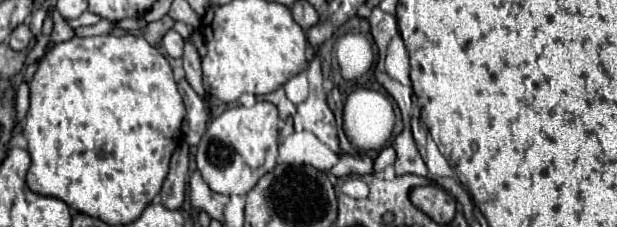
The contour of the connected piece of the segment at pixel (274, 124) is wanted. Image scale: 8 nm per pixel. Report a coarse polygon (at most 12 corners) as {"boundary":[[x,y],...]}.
{"boundary":[[271,102],[217,116],[197,170],[219,194],[245,196],[277,164]]}

